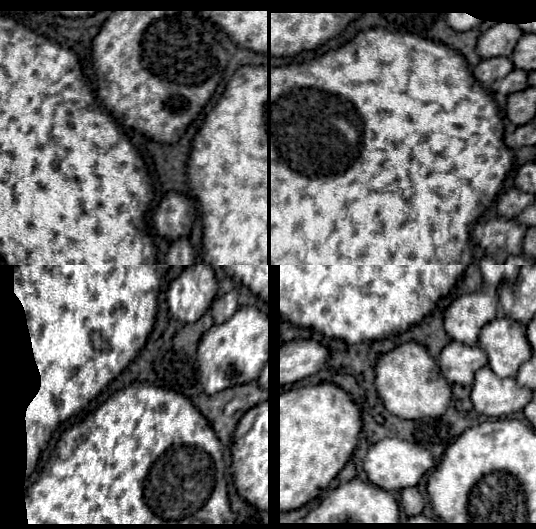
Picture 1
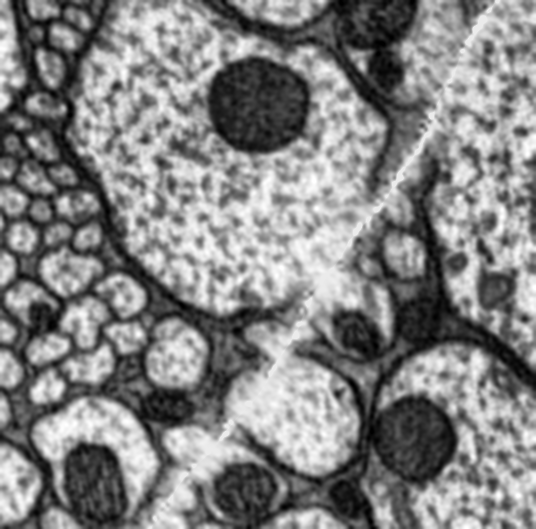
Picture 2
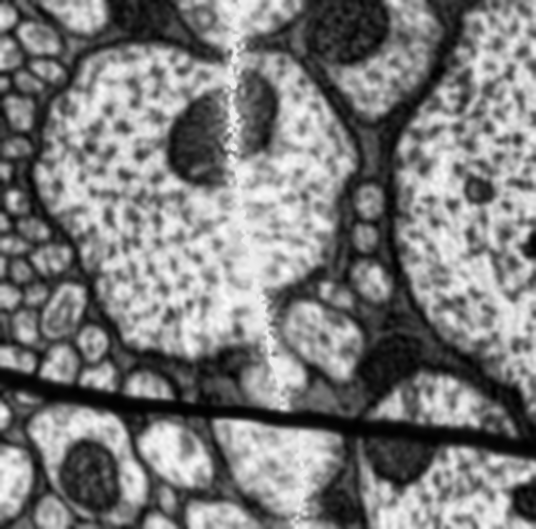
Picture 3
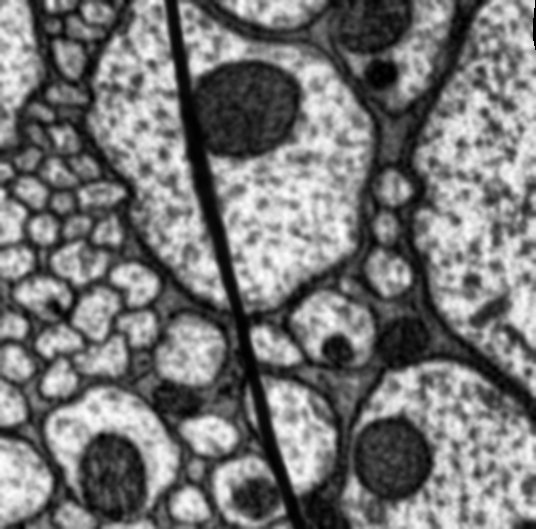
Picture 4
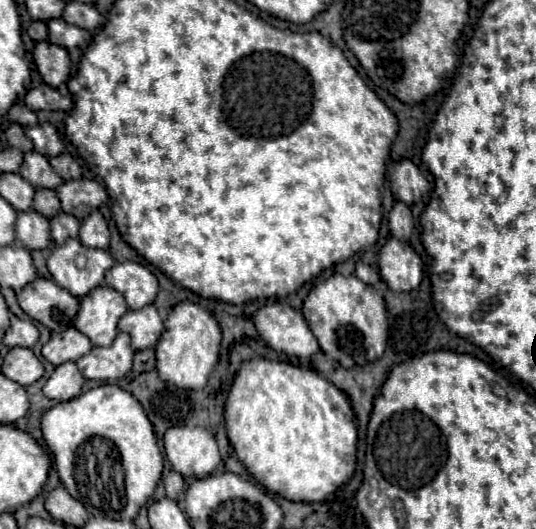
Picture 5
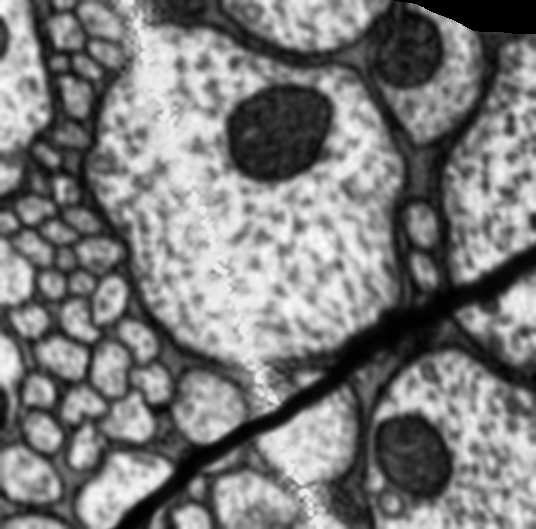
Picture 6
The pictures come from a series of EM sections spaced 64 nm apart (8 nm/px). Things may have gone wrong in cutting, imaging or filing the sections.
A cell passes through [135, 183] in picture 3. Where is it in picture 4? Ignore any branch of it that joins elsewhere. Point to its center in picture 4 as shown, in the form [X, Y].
[217, 174]

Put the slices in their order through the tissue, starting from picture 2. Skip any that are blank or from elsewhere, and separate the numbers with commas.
2, 5, 4, 1, 6, 3

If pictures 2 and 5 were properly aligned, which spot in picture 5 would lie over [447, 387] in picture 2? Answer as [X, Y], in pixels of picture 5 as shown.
[439, 393]

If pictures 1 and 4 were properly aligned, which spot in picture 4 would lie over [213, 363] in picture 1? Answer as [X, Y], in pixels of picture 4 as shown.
[358, 343]

